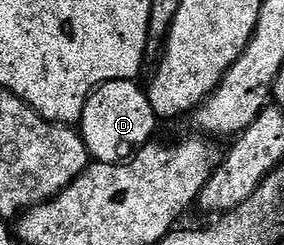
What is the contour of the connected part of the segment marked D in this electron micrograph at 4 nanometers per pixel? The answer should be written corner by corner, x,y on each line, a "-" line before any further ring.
113,80
99,84
85,103
78,123
78,132
91,159
102,164
125,163
155,136
158,117
152,110
145,89
133,80

